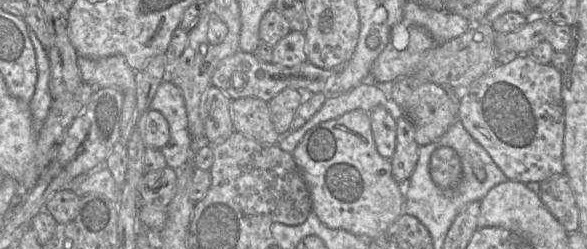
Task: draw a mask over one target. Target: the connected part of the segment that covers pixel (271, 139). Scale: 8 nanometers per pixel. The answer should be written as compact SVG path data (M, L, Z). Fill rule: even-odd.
M255 97L231 101L234 130L264 145L275 145L281 139L270 118L268 102Z

